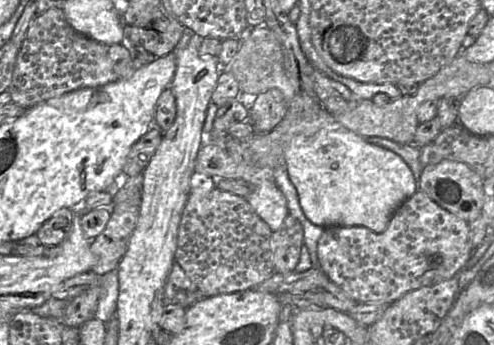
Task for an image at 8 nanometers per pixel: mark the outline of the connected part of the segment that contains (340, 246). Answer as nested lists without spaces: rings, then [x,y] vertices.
[[[417,190],[392,215],[386,230],[375,233],[364,226],[332,226],[318,240],[319,268],[334,284],[359,303],[391,304],[404,294],[454,277],[472,253],[469,223],[440,207]]]

